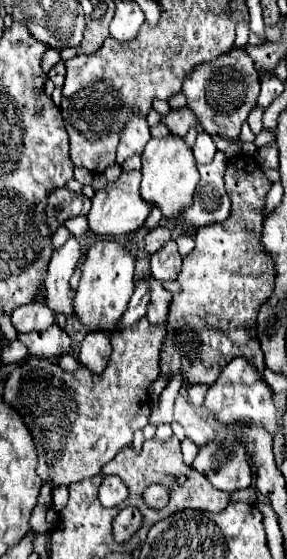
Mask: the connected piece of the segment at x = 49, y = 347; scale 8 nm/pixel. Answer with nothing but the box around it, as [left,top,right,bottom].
[18,323,70,356]

